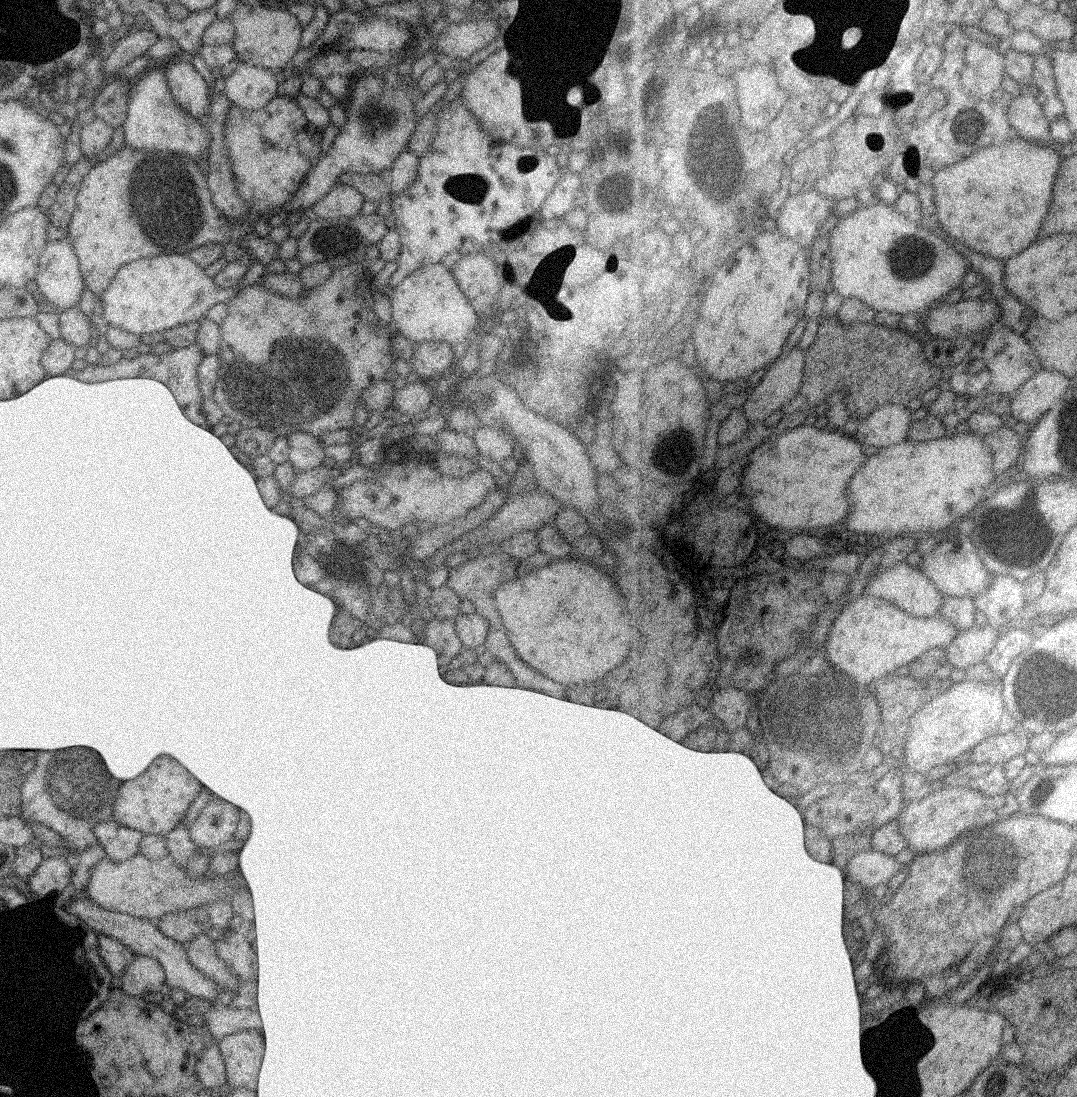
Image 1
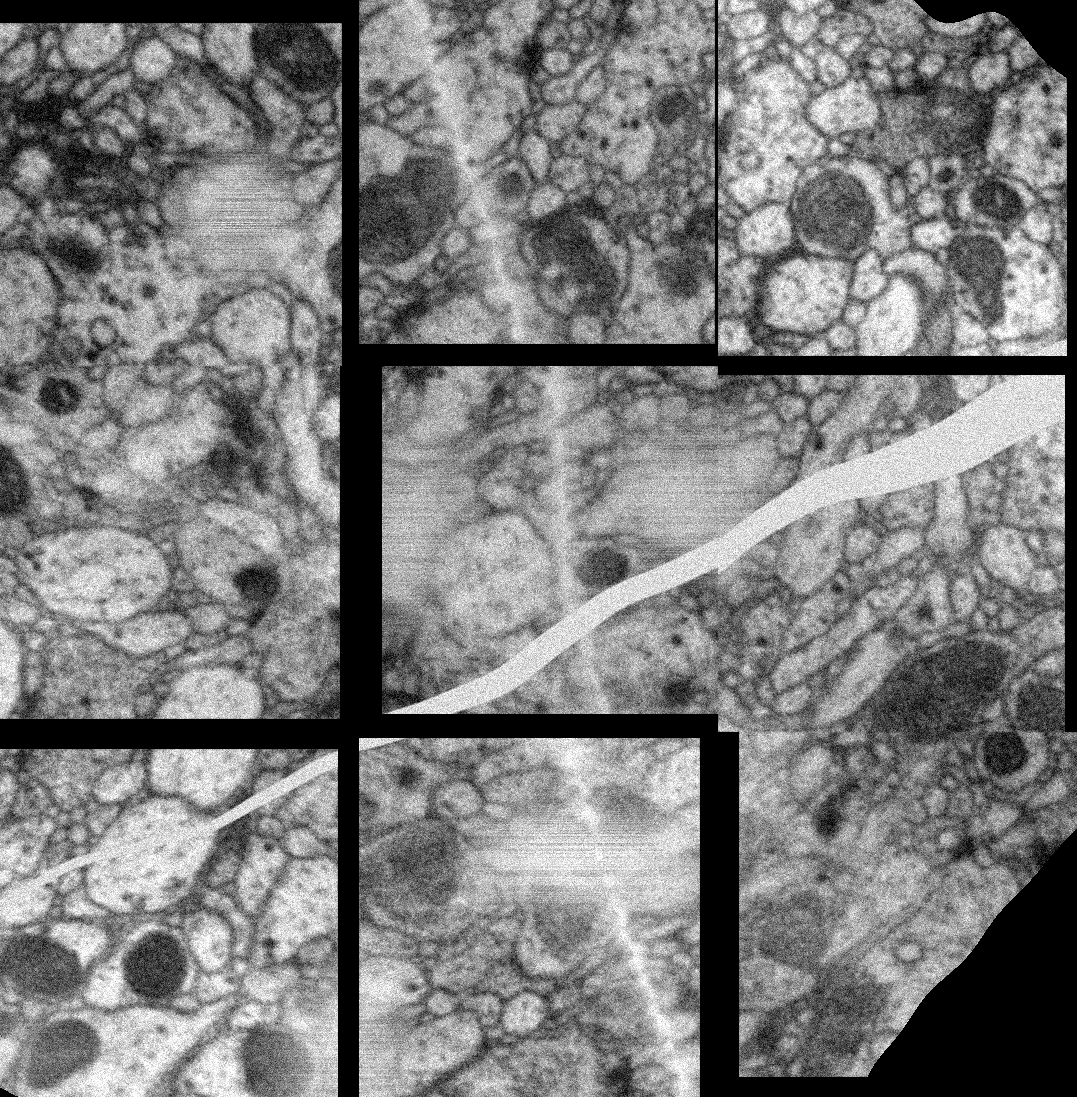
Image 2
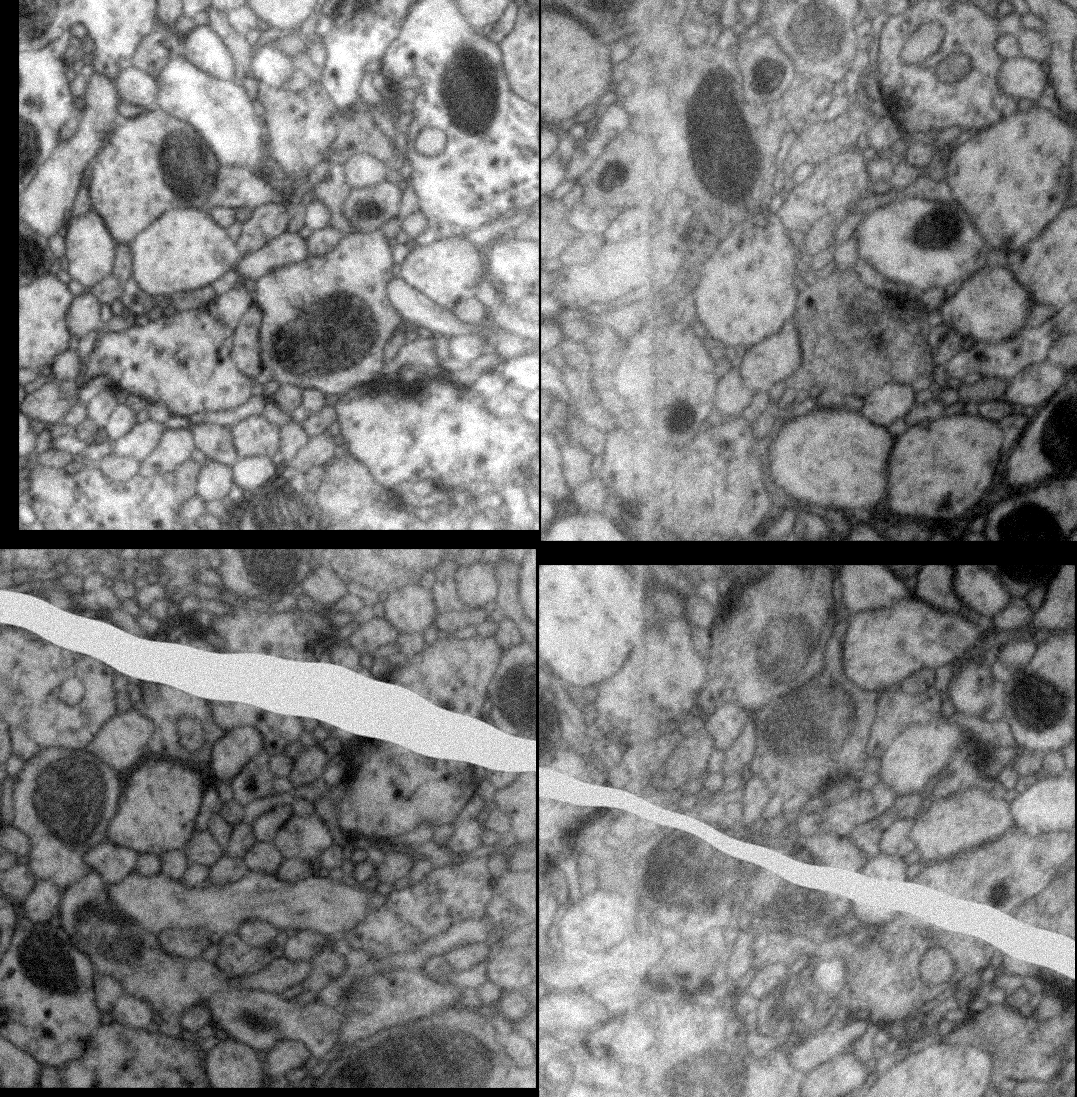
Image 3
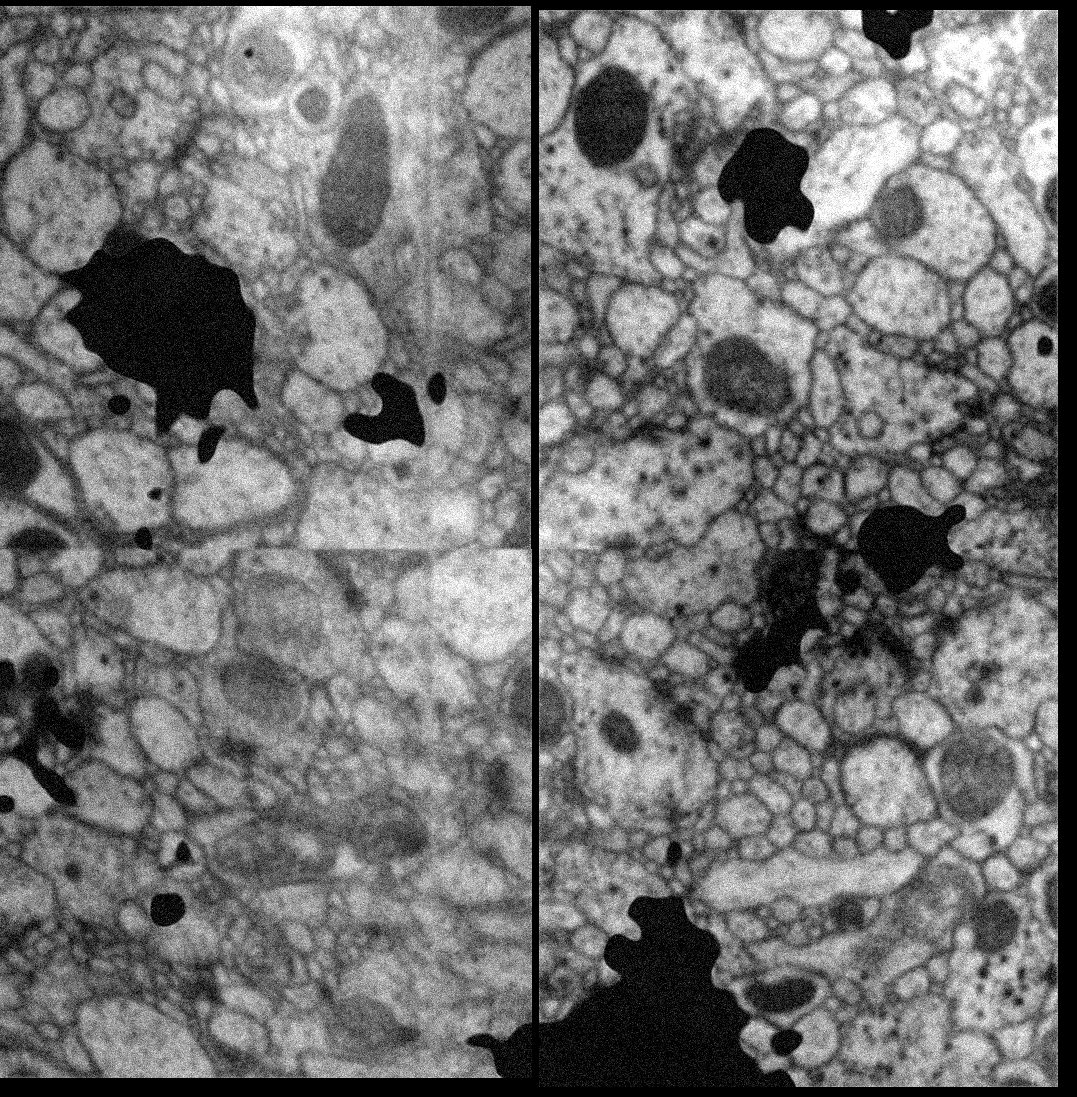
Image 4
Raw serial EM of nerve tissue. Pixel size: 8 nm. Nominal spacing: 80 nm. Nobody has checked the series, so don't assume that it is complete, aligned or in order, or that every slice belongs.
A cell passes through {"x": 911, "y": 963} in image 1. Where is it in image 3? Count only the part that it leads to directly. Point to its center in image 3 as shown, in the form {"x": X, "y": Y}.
{"x": 982, "y": 888}

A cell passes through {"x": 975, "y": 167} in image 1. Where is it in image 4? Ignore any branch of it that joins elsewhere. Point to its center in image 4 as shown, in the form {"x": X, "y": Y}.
{"x": 57, "y": 208}

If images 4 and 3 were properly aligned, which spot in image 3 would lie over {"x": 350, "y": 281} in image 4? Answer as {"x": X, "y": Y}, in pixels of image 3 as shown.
{"x": 727, "y": 243}

